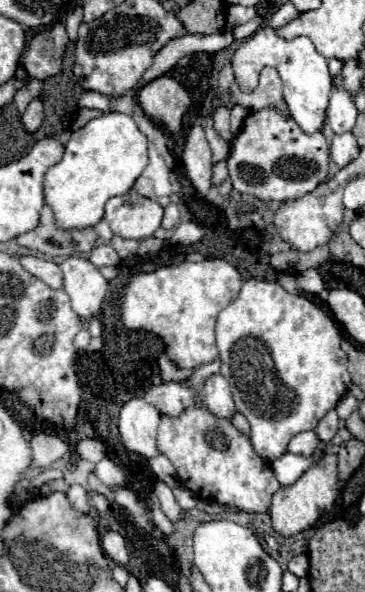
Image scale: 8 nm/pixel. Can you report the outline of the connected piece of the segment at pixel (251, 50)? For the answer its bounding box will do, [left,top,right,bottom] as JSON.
[232,28,332,134]

